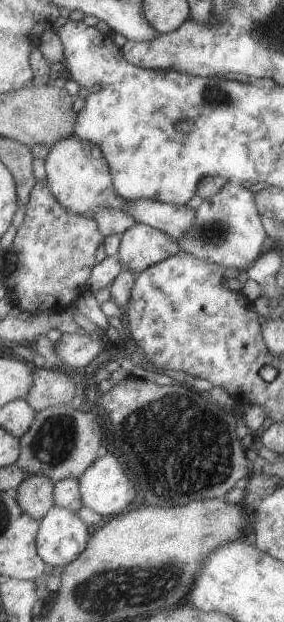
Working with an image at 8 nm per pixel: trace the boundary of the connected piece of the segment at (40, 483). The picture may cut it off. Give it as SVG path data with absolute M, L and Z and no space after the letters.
M26 476L16 488L16 502L34 520L42 520L54 506L54 482L46 476Z

